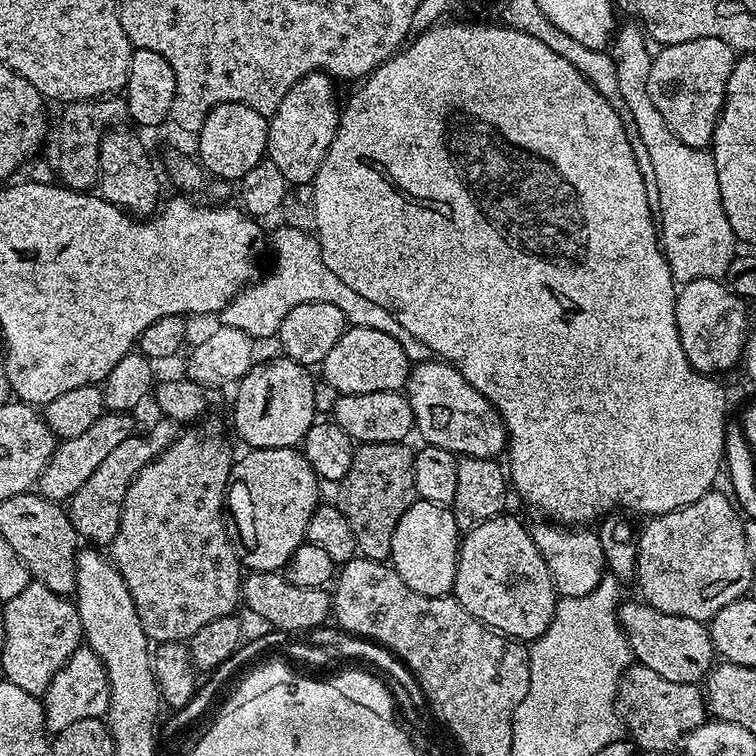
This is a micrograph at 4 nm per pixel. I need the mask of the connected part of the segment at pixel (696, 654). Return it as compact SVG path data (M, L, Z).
M625 599L618 608L620 628L626 634L632 655L638 663L654 670L654 674L658 674L658 678L667 678L670 682L699 685L712 671L714 667L712 656L717 655L716 648L712 644L712 635L708 632L708 624L694 618L682 618L678 614L659 612L657 608L651 608L639 599L636 599L637 601L627 600Z

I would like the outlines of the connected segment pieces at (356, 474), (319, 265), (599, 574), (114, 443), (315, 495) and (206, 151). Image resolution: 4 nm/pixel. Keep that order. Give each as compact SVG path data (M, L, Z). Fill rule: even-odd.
M374 442L356 448L343 480L339 481L340 493L334 497L336 507L346 514L350 530L354 530L356 551L368 560L387 561L392 555L394 526L398 518L417 500L414 486L415 451L407 443L391 444Z
M281 225L274 238L270 240L270 248L274 250L274 266L272 272L263 278L253 281L235 296L218 314L220 324L242 330L254 340L275 337L281 328L282 319L296 306L304 302L330 302L338 310L342 310L349 325L355 328L379 330L390 334L406 352L409 363L424 363L434 358L430 346L402 326L388 310L375 305L362 294L357 294L338 274L326 265L322 259L319 239L311 233L298 230L296 227Z
M552 522L531 525L534 546L542 554L546 566L550 570L550 578L556 587L557 597L582 598L582 594L590 594L598 582L606 574L602 542L599 535L588 526L557 526Z
M105 411L104 415L98 418L98 422L94 422L94 426L90 426L90 430L78 434L78 438L60 440L52 452L50 462L40 475L39 495L57 502L71 500L73 494L86 483L86 478L90 478L90 474L94 474L94 470L100 465L102 458L106 458L106 454L111 454L121 442L126 442L126 438L130 438L137 431L132 418L126 412Z
M254 448L245 453L232 466L226 512L238 537L243 567L253 572L280 572L296 547L305 543L306 526L322 500L322 484L303 451L296 448Z
M238 102L214 106L198 133L198 160L203 171L209 177L212 175L220 180L239 182L249 170L258 166L260 160L265 159L268 151L268 121L269 117L258 114L258 110L250 110L250 106Z

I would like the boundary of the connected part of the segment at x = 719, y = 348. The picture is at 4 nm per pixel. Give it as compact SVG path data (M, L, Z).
M698 278L689 284L679 285L676 293L676 321L678 338L686 358L694 370L705 374L728 372L741 363L744 346L748 343L748 308L723 279Z

